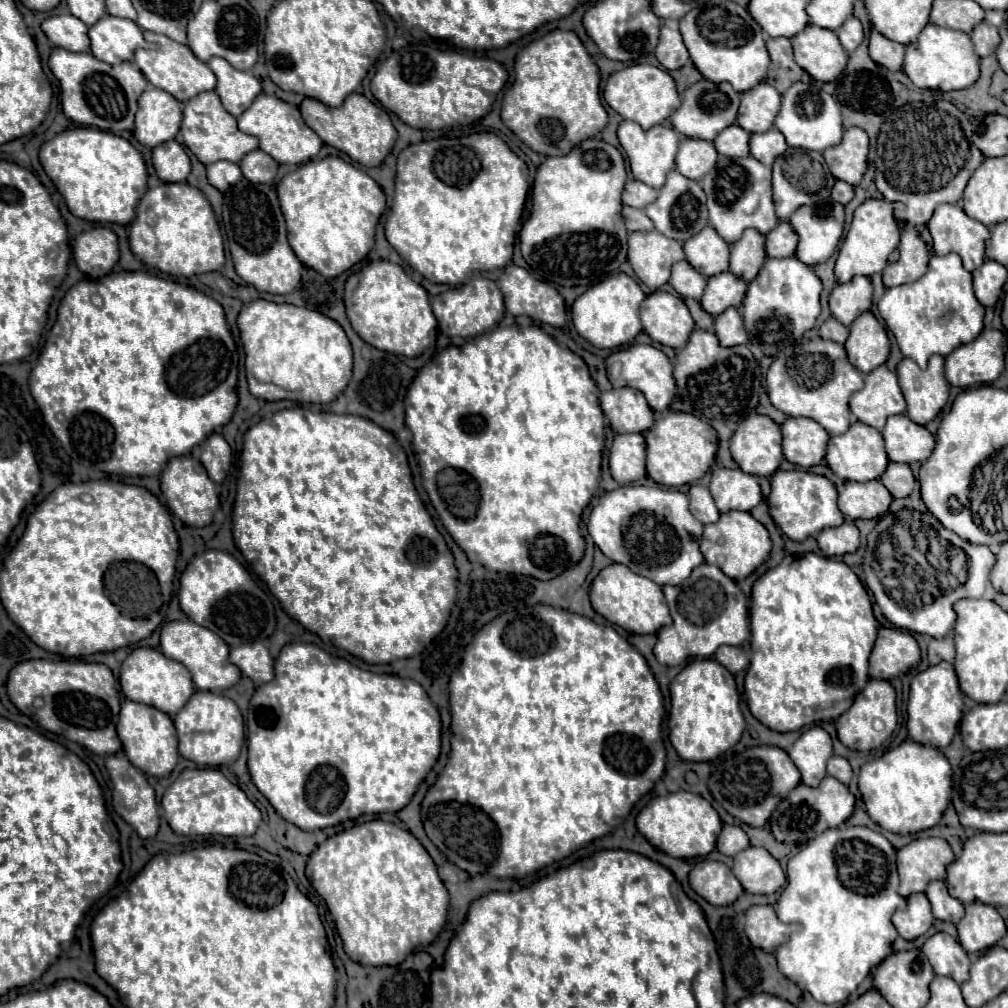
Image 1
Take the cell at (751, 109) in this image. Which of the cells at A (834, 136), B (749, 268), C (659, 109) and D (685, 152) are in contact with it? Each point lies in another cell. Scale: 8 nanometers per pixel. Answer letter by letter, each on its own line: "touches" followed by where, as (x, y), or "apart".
A: touches (778, 110)
B: apart
C: apart
D: apart

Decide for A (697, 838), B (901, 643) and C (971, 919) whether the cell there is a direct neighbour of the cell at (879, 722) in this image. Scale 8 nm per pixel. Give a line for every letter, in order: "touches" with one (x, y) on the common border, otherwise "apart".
A: apart
B: touches (880, 678)
C: apart

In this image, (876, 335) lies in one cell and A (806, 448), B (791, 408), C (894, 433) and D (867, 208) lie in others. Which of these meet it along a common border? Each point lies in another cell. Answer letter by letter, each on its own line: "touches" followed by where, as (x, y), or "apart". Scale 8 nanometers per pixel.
A: apart
B: touches (850, 361)
C: apart
D: apart

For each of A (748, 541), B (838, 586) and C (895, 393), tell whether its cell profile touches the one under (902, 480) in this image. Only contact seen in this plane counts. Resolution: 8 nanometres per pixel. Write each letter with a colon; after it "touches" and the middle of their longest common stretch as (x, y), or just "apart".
A: apart
B: apart
C: apart

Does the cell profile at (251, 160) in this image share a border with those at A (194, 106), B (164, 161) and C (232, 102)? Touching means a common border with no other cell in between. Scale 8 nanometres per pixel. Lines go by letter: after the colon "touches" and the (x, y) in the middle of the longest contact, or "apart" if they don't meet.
A: touches (246, 154)
B: apart
C: apart

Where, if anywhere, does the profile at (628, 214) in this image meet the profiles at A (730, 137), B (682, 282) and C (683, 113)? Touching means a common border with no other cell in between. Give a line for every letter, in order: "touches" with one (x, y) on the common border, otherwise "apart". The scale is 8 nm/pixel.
A: apart
B: apart
C: apart

